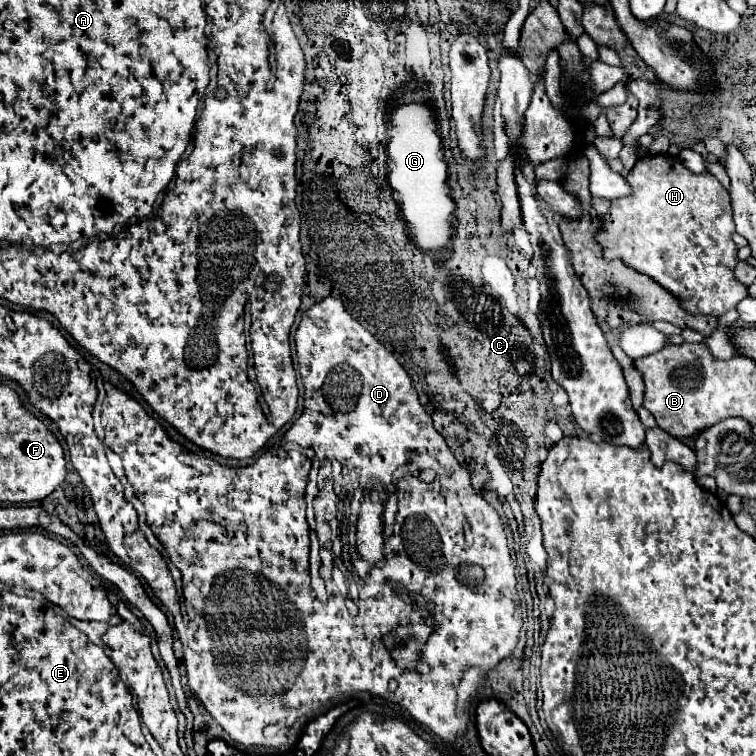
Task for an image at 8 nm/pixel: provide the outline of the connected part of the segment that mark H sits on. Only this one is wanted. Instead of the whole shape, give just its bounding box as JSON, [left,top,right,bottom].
[596,154,746,316]

